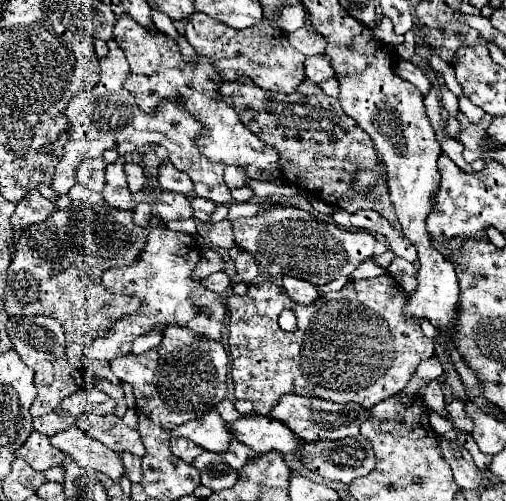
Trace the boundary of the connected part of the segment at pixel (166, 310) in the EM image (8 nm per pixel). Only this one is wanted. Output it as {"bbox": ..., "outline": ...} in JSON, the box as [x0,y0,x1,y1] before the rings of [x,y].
{"bbox":[86,203,226,361],"outline":[[[148,203],[136,205],[134,221],[148,229],[148,241],[146,241],[144,251],[140,253],[138,261],[132,267],[108,269],[102,275],[106,289],[110,289],[114,293],[134,295],[140,299],[142,307],[138,313],[116,321],[112,325],[112,331],[106,337],[96,339],[90,345],[90,351],[86,355],[88,359],[112,361],[112,359],[124,357],[128,351],[132,351],[132,341],[136,337],[144,335],[152,327],[162,329],[168,323],[188,327],[208,339],[216,339],[216,341],[222,339],[222,335],[226,331],[226,323],[224,323],[226,321],[226,305],[224,305],[222,295],[204,289],[204,285],[200,281],[192,281],[192,277],[190,277],[194,265],[200,259],[200,249],[188,247],[188,239],[194,239],[194,237],[190,237],[186,233],[170,231],[170,229],[152,229],[148,225],[150,217],[152,217],[152,207]]]}

